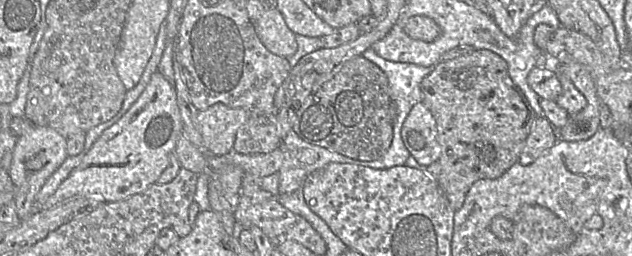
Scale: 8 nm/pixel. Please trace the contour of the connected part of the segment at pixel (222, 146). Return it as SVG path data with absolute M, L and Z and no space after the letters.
M222 103L199 111L197 122L207 155L222 156L233 151L236 134L246 121L246 112Z

